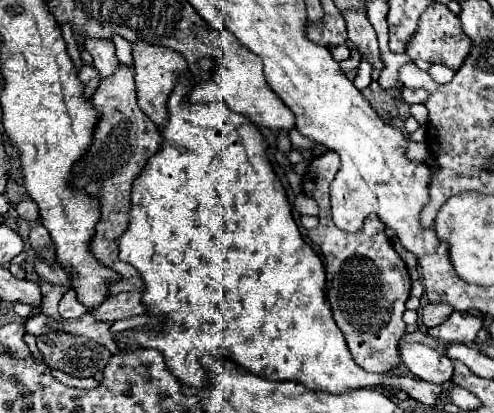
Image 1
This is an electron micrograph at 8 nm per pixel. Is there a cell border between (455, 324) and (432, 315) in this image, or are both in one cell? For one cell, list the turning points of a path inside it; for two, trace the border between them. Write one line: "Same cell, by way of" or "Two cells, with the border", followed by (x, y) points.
Two cells, with the border (428, 329), (431, 329), (432, 327), (436, 327), (436, 325), (441, 325), (442, 323), (444, 323), (444, 321), (453, 313), (453, 311)

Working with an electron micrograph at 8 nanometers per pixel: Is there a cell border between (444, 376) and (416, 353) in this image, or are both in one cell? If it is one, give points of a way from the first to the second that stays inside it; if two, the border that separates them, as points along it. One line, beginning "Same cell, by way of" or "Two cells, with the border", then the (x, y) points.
Same cell, by way of (441, 377)

